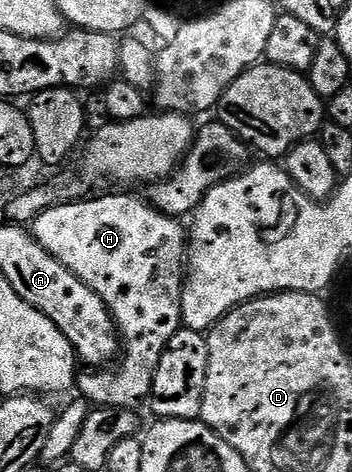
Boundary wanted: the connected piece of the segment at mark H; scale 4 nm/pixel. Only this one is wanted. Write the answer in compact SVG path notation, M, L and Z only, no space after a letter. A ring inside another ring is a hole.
M119 191L123 193L107 193L104 197L91 197L80 199L77 201L69 201L66 205L58 205L57 207L49 207L45 211L41 211L41 215L37 215L37 219L30 222L29 228L31 234L37 239L37 243L41 243L41 247L45 247L45 251L49 251L49 255L53 255L53 259L60 261L65 267L69 267L69 271L73 271L73 275L77 275L77 279L81 279L90 289L97 291L97 295L101 295L101 299L106 303L107 310L110 311L111 317L115 320L115 325L119 329L121 338L121 360L114 367L104 368L102 371L83 371L77 377L77 389L82 396L91 402L92 406L102 407L104 409L134 409L140 408L139 404L146 402L151 395L153 387L153 379L157 375L157 363L161 363L161 355L165 351L165 347L169 343L169 339L173 339L173 335L183 325L183 316L181 315L181 299L183 298L183 283L185 280L185 266L189 256L189 233L185 228L184 222L177 217L170 217L156 209L150 200L134 197L134 192Z

